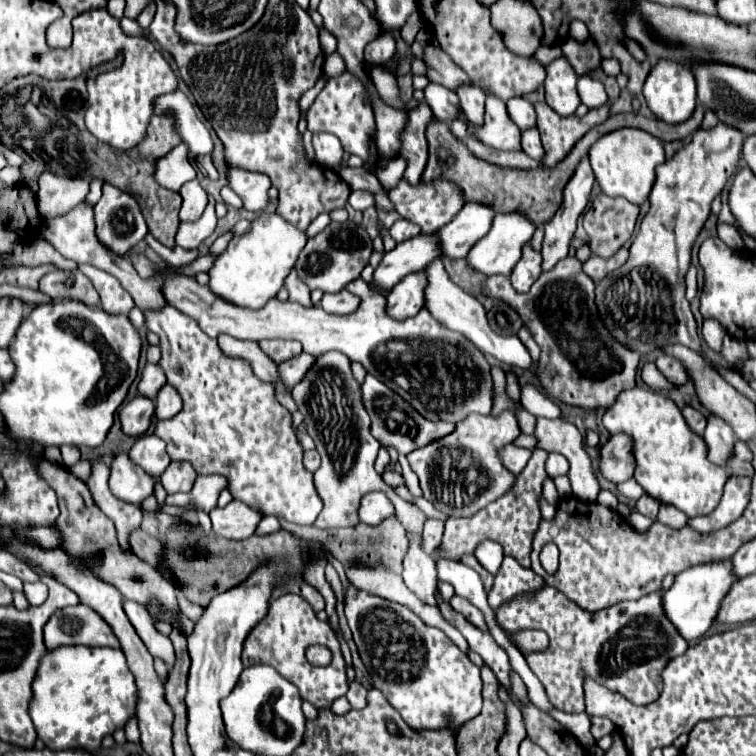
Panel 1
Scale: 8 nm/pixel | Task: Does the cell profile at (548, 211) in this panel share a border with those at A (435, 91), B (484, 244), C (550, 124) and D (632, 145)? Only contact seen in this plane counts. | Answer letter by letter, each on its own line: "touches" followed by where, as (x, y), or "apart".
A: touches (441, 119)
B: touches (521, 212)
C: touches (574, 145)
D: touches (625, 127)

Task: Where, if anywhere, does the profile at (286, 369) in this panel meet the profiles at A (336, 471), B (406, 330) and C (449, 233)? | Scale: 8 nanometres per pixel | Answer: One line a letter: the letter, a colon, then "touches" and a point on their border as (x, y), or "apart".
A: touches (305, 373)
B: touches (308, 353)
C: apart

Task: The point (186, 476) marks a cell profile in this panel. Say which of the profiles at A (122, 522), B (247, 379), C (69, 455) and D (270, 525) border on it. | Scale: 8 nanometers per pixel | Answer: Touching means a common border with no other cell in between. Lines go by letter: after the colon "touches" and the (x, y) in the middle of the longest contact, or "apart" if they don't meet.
A: apart
B: touches (187, 462)
C: apart
D: apart

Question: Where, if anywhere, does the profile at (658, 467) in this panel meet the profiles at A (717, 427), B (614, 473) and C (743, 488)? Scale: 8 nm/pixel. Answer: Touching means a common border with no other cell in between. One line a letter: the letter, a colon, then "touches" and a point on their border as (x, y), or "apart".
A: touches (707, 454)
B: touches (631, 449)
C: touches (718, 502)

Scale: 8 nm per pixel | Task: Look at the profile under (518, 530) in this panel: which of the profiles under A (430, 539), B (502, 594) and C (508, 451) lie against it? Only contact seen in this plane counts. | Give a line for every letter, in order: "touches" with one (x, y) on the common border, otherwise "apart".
A: touches (441, 538)
B: touches (517, 561)
C: touches (526, 463)

